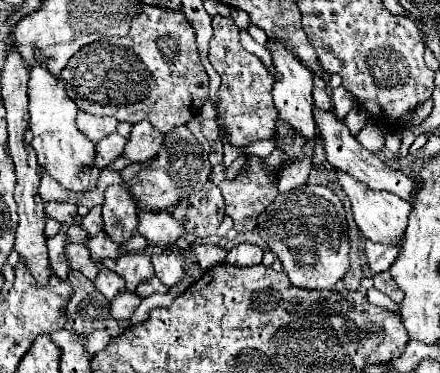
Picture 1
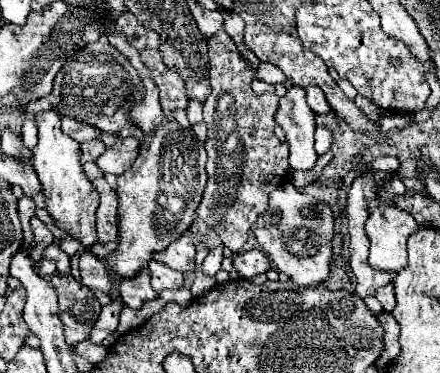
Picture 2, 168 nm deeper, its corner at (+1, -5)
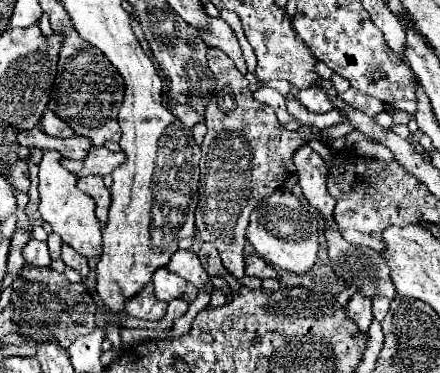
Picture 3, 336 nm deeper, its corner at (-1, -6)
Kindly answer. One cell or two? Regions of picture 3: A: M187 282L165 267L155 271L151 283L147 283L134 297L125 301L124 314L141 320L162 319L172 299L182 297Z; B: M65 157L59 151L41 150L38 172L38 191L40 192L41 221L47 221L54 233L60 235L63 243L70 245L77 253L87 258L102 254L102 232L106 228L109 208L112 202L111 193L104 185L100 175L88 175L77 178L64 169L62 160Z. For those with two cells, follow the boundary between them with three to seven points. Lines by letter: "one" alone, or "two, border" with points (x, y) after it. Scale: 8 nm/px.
A: two, border (151, 282), (154, 287), (154, 294), (167, 302)
B: two, border (78, 178), (76, 185), (94, 200), (95, 217), (102, 228)

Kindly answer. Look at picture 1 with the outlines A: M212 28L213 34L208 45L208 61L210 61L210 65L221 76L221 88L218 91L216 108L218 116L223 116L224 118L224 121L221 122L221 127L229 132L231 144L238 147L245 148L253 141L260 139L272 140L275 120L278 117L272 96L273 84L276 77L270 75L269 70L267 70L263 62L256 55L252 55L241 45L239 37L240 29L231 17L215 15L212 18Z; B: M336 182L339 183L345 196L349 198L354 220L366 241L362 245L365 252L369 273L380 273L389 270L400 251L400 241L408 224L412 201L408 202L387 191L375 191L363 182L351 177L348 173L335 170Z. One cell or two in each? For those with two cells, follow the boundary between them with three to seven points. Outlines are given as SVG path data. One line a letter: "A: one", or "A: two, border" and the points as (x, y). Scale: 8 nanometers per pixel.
A: one
B: two, border (366, 239), (383, 242), (399, 244)

